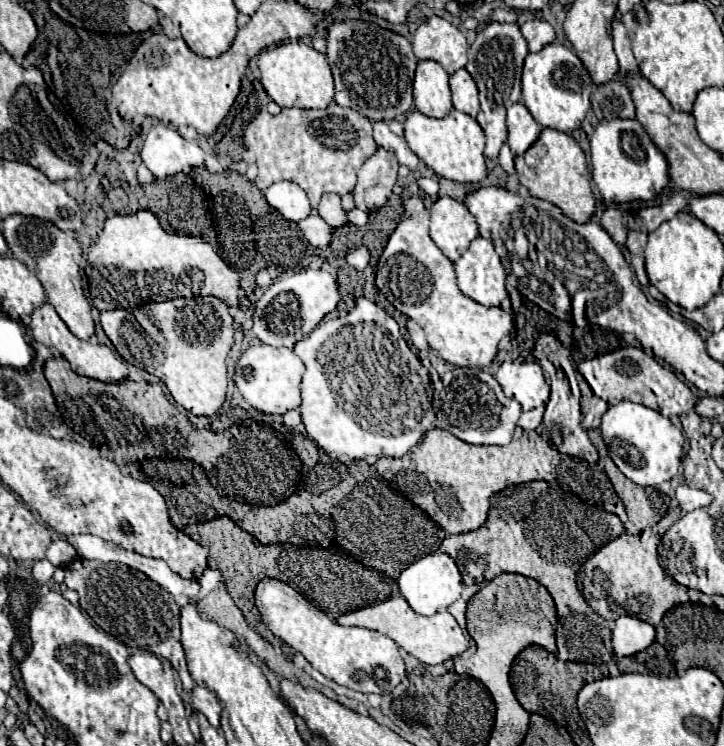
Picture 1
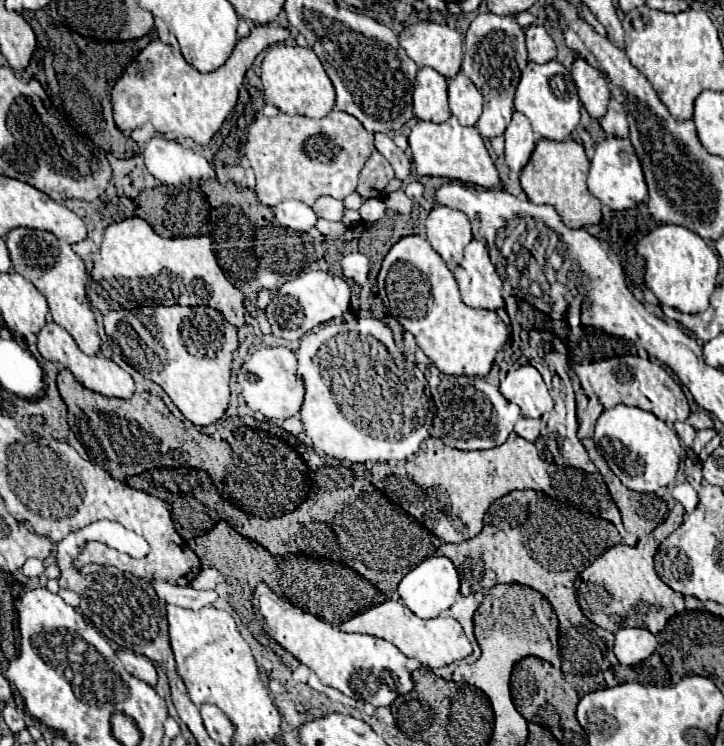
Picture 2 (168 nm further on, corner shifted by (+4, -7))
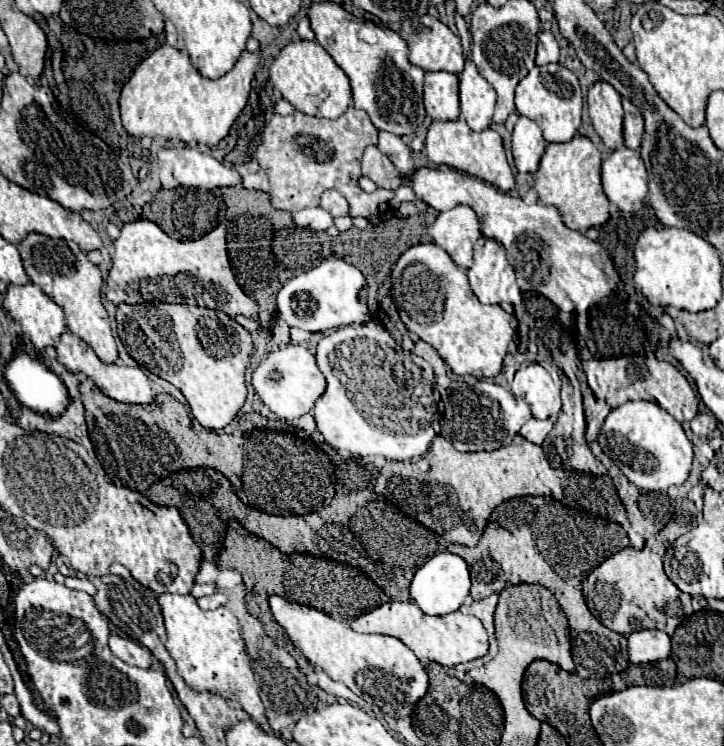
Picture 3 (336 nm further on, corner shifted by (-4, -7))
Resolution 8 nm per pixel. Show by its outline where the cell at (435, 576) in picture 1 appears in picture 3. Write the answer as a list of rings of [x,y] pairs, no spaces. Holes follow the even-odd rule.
[[[442,551],[428,559],[414,575],[412,585],[410,585],[410,599],[426,613],[426,615],[448,615],[452,611],[458,611],[466,597],[470,595],[470,573],[468,565],[462,557]]]

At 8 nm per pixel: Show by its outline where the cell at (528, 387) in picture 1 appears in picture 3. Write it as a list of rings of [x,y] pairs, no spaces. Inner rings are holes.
[[[538,363],[523,364],[510,385],[512,393],[530,405],[536,419],[556,419],[562,407],[560,389],[544,367]]]

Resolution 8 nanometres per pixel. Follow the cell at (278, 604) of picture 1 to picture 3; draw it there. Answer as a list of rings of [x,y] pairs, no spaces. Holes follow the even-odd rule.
[[[270,595],[268,603],[276,623],[284,627],[294,647],[300,649],[312,665],[322,667],[330,679],[344,683],[352,693],[380,707],[384,713],[408,717],[416,701],[426,695],[428,675],[422,663],[396,637],[356,633],[346,623],[336,621],[318,609],[290,603],[278,595]]]

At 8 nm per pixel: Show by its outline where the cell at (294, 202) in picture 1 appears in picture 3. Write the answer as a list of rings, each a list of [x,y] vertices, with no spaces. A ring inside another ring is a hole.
[[[304,207],[300,211],[296,211],[294,215],[294,223],[300,227],[308,227],[312,231],[326,231],[332,225],[332,215],[328,211],[324,211],[322,207]]]

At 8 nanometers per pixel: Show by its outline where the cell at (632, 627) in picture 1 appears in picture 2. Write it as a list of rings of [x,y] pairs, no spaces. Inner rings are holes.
[[[620,629],[616,633],[614,655],[622,665],[634,665],[648,659],[656,647],[658,641],[648,629]]]

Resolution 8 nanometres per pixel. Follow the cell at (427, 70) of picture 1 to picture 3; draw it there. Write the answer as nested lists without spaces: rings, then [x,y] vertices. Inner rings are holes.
[[[428,71],[424,79],[424,107],[434,121],[458,119],[458,75],[448,71]]]

